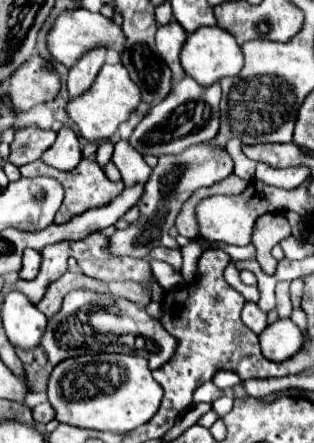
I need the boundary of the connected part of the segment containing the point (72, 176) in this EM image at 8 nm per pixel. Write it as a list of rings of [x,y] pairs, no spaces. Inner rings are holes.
[[[37,159],[37,161],[33,161],[33,163],[25,165],[25,167],[21,167],[21,175],[23,175],[23,177],[47,175],[47,177],[57,179],[59,183],[65,187],[65,199],[63,199],[61,209],[57,211],[55,223],[65,223],[65,221],[69,221],[71,217],[75,217],[75,215],[79,215],[79,213],[83,213],[83,211],[87,211],[87,209],[95,209],[95,205],[105,205],[105,203],[109,203],[109,201],[115,199],[115,197],[123,191],[123,187],[125,187],[123,183],[119,185],[119,181],[117,181],[117,183],[109,181],[104,170],[95,160],[82,159],[77,169],[73,169],[73,171],[60,171],[49,167],[49,165],[45,165],[41,159]],[[77,169],[81,169],[81,173],[77,173]]]

